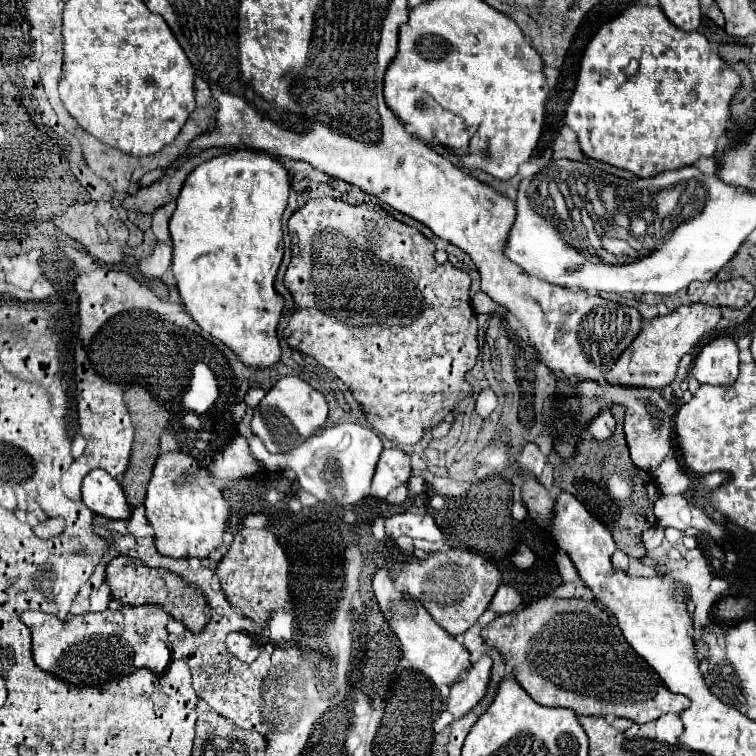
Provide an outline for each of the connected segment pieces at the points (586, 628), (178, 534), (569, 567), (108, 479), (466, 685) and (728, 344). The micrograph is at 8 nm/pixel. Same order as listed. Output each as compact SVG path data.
M545 596L519 612L497 616L481 630L483 640L497 648L505 658L507 666L513 670L515 680L521 688L541 706L561 706L573 710L577 716L617 716L627 718L637 724L657 720L667 712L683 712L689 708L689 698L683 694L669 692L653 668L635 654L627 644L613 614L599 608L595 602L585 600L563 600L557 596Z
M161 454L155 462L153 476L145 496L145 516L155 530L155 548L169 558L207 558L223 544L229 502L221 490L211 484L211 474L201 468L189 454Z
M559 550L553 560L555 560L557 568L559 568L559 574L561 574L563 582L573 582L573 580L579 578L579 576L577 576L577 570L575 570L575 566L573 566L573 562L569 560L569 556L567 556L563 550Z
M101 468L91 470L91 474L83 478L81 492L85 506L97 516L105 516L109 520L127 520L131 514L119 482Z
M481 656L481 660L475 662L469 672L459 678L457 684L451 686L447 710L453 714L453 718L463 718L485 698L491 678L491 666L491 656Z
M715 338L697 354L691 374L701 384L729 386L739 376L739 348L731 338Z

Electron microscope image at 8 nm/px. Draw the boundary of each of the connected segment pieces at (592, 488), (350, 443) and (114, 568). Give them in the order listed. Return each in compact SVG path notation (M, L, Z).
M613 404L611 412L617 420L617 428L607 442L577 442L577 456L573 456L571 460L561 460L557 452L551 450L549 462L553 464L553 476L557 478L557 486L573 494L603 526L609 528L617 548L627 552L631 558L643 558L645 548L641 542L641 534L657 524L653 514L653 502L657 500L659 490L651 474L639 470L629 458L629 448L623 434L623 406Z
M351 422L321 430L321 434L311 436L299 448L287 454L271 454L263 446L263 442L257 440L257 436L249 436L247 444L251 454L257 460L261 460L267 466L267 470L277 472L291 468L297 474L297 480L305 492L313 494L321 502L335 502L341 506L353 506L369 496L371 478L383 450L381 438L371 428Z
M119 556L107 564L105 570L105 584L111 590L111 598L127 604L127 606L141 606L141 604L159 604L171 618L183 622L187 630L193 634L199 632L209 622L209 608L205 598L195 588L187 586L179 576L161 570L161 568L147 568L139 560L131 560L127 556Z

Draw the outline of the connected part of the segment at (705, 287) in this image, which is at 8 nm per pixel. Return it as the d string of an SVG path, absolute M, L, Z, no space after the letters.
M733 278L727 282L717 282L709 280L707 284L695 282L683 288L683 292L677 292L675 296L661 296L657 302L663 302L667 310L675 310L681 304L693 304L693 302L703 302L711 306L729 306L729 308L743 308L751 302L755 294L755 288L743 280L743 278Z

